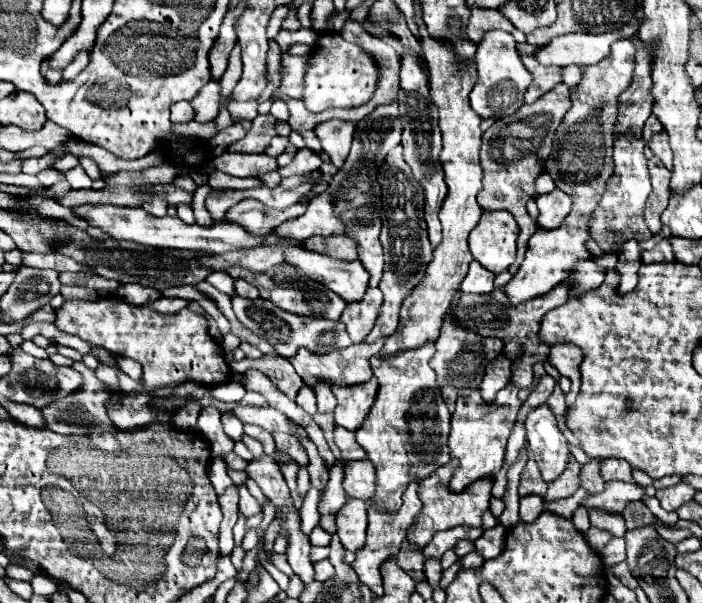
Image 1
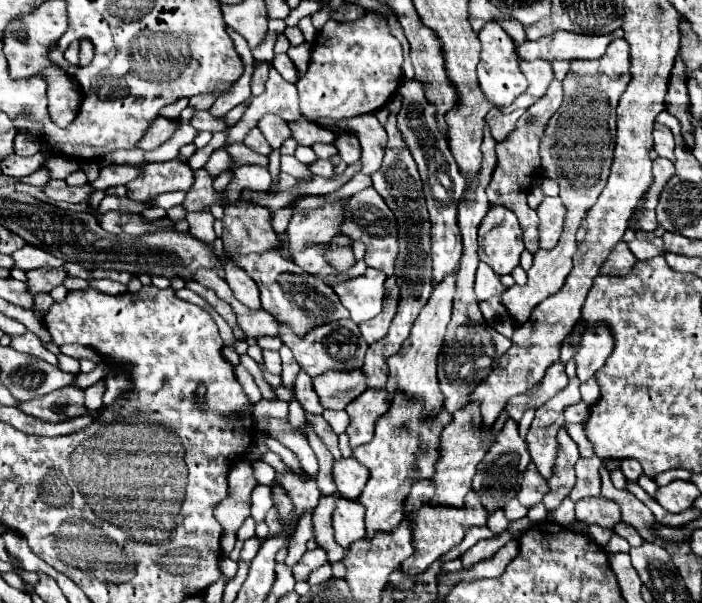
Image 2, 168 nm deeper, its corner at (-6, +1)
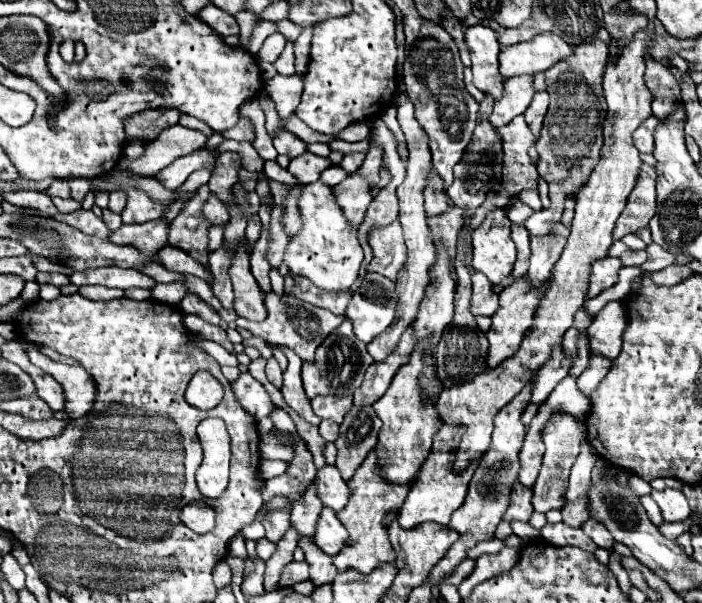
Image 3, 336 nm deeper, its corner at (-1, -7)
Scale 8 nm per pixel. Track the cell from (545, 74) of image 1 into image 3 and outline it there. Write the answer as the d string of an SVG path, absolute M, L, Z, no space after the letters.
M514 76L510 80L504 80L504 92L502 98L496 100L494 110L490 114L490 122L500 128L506 126L514 116L524 114L526 108L532 102L534 88L532 88L532 76Z

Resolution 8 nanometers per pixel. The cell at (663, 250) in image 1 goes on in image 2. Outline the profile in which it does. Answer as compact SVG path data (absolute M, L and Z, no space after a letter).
M653 238L653 240L633 240L629 242L629 248L631 252L635 254L637 260L649 260L653 256L661 256L665 254L663 250L663 240L661 238Z

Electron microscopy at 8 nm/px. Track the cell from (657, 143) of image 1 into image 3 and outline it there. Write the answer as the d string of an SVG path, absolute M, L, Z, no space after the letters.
M650 116L650 120L646 120L646 124L642 124L638 128L638 132L634 132L634 146L644 152L644 154L652 154L654 152L654 128L658 126L658 118Z

